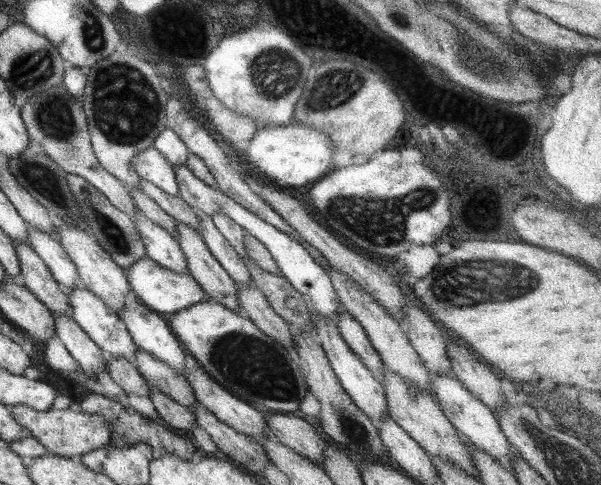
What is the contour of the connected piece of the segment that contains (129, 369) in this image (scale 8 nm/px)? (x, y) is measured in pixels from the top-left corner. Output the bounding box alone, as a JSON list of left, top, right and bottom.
[106,355,149,397]

